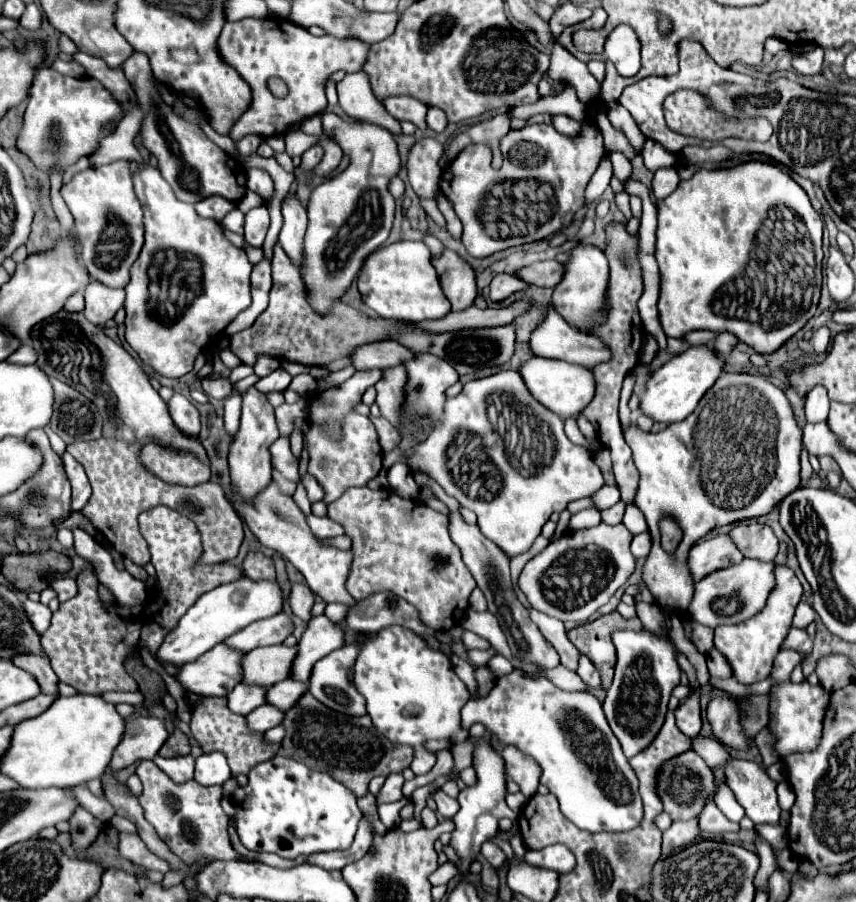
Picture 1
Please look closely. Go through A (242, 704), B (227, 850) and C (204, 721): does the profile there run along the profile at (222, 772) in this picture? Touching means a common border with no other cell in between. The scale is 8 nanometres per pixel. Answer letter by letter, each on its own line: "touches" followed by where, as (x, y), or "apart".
A: apart
B: touches (206, 785)
C: touches (226, 760)

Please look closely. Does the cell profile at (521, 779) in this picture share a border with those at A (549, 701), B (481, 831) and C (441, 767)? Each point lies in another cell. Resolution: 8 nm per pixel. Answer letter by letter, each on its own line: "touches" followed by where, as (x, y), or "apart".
A: touches (531, 757)
B: touches (504, 764)
C: apart

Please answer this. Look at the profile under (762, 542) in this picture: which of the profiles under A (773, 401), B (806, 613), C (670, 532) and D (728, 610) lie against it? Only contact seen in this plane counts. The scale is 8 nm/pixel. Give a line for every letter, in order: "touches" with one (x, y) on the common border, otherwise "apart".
A: touches (745, 521)
B: apart
C: apart
D: touches (758, 559)

